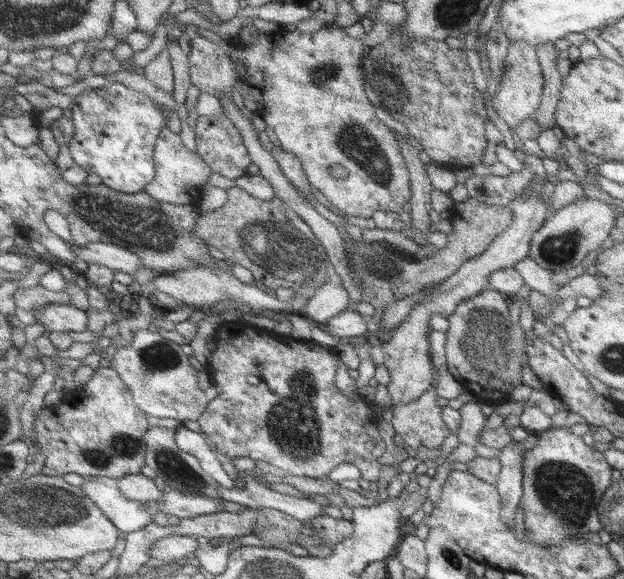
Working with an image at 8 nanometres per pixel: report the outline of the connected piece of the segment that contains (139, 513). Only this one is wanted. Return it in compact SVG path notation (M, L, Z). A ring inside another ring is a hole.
M108 476L87 477L82 486L122 532L130 535L154 523L154 512L145 503L127 497L119 479Z

